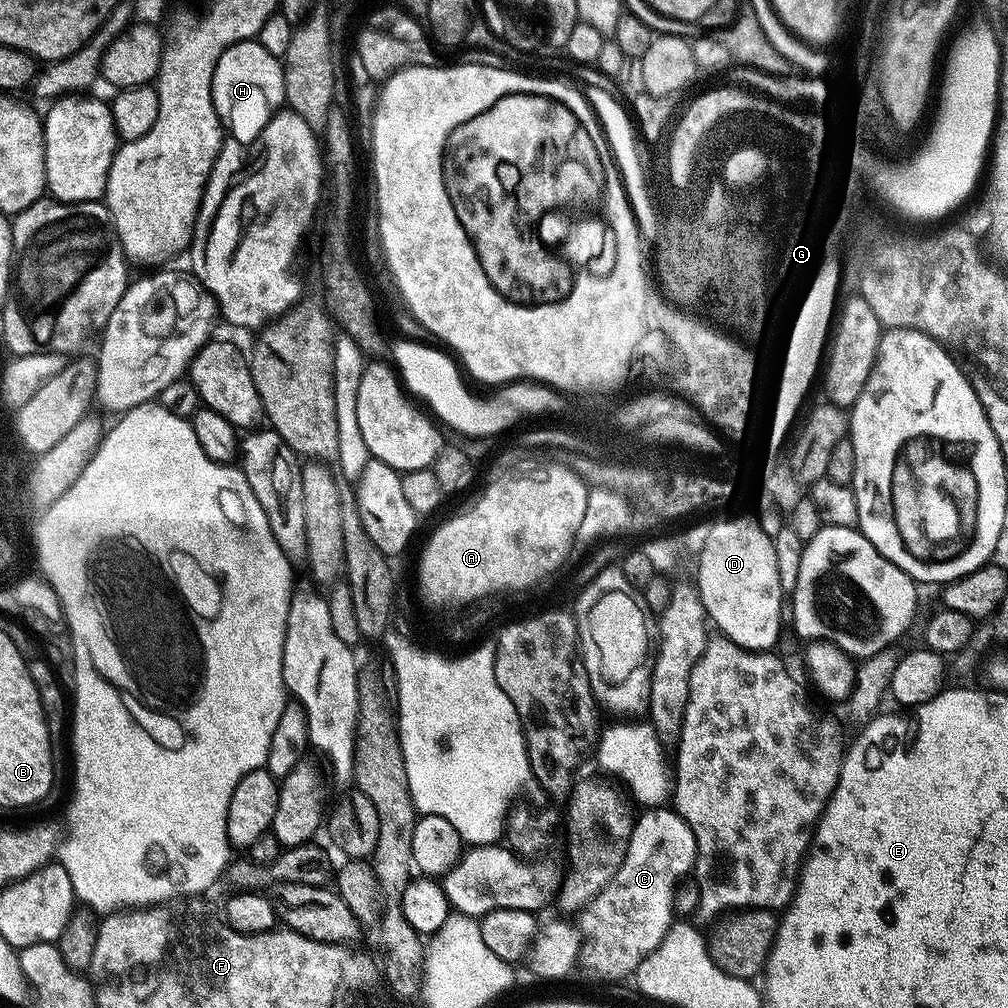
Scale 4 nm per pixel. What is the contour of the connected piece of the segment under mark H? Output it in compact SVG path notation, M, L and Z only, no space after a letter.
M253 38L232 44L218 58L212 75L212 101L221 125L235 143L247 146L257 143L264 127L285 103L284 65L281 57L270 54L259 39Z

